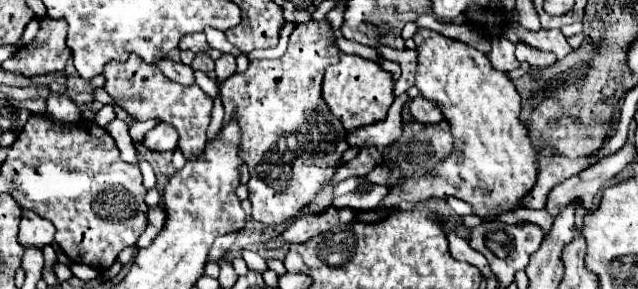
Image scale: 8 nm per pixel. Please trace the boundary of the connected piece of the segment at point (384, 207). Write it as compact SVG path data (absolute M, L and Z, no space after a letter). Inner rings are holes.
M420 29L414 35L418 57L416 87L420 95L438 103L454 135L454 149L426 177L404 179L372 211L388 211L398 203L422 203L428 199L462 199L472 205L472 215L494 221L498 215L520 209L524 195L536 185L534 145L520 121L520 95L508 75L498 73L488 57L470 45L448 39L436 31Z

